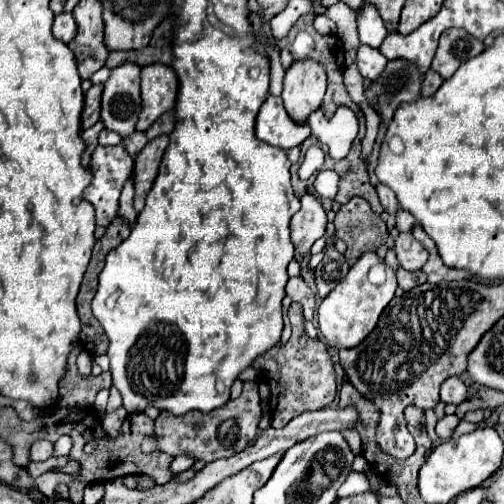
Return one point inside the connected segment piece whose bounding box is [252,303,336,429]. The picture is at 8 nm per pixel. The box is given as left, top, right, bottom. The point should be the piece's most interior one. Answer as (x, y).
(300, 374)

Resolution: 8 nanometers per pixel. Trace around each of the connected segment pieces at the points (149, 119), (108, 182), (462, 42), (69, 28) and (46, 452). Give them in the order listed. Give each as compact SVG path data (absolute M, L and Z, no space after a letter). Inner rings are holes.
M154 63L140 73L142 111L136 123L136 131L146 131L164 111L170 111L176 103L178 79L172 67Z
M122 145L96 147L90 161L92 181L84 189L84 199L92 203L96 211L96 225L108 227L118 213L118 197L124 183L132 175L134 159Z
M448 29L440 37L438 51L432 61L432 69L442 77L448 79L454 75L454 71L466 63L468 59L480 55L484 51L482 41L468 35L464 29Z
M72 13L56 15L54 17L54 25L52 25L52 33L62 43L70 43L74 39L74 35L76 35L76 21L74 21Z
M34 441L30 447L30 461L46 461L52 455L50 441Z

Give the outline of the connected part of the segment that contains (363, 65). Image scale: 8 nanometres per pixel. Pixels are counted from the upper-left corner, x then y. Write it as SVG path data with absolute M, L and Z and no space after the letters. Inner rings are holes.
M360 45L356 65L358 65L358 69L360 69L364 79L374 83L384 73L386 63L388 63L388 59L378 49L372 49L368 45Z

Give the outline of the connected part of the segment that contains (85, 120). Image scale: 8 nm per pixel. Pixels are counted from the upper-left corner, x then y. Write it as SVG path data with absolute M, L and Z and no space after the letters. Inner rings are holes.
M92 85L86 95L84 95L84 109L80 117L80 127L88 129L100 119L100 95L102 95L102 85Z

